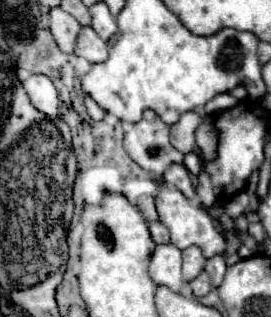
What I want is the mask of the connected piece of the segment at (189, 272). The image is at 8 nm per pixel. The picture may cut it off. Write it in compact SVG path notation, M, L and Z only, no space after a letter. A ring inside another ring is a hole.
M199 247L185 249L183 251L183 281L185 283L193 281L203 271L203 265L205 265L205 257Z

